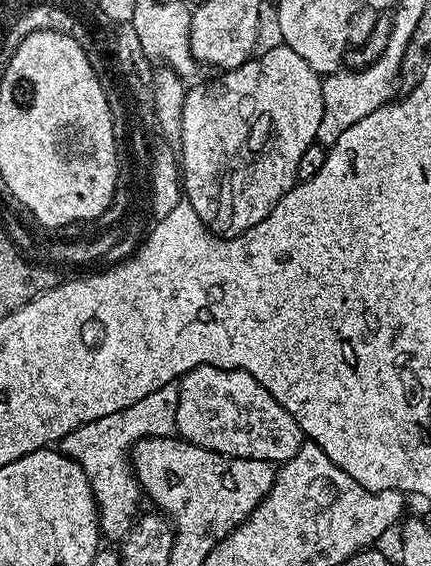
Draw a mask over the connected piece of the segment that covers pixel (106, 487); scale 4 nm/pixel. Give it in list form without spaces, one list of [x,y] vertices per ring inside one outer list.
[[[177,384],[160,387],[160,391],[152,391],[152,395],[144,395],[144,399],[136,399],[124,411],[116,411],[116,415],[104,415],[104,419],[96,419],[92,423],[84,423],[76,427],[60,442],[60,452],[70,457],[84,471],[88,483],[92,487],[94,502],[98,508],[98,527],[107,542],[121,543],[134,526],[139,516],[138,504],[144,501],[142,486],[134,474],[132,450],[137,441],[145,437],[175,436],[176,407],[178,406]]]

